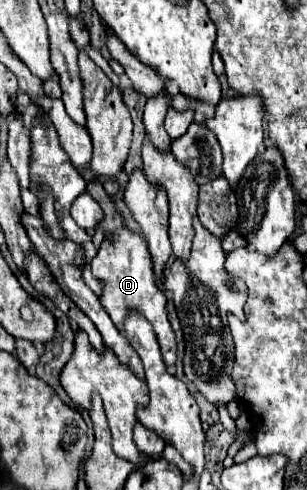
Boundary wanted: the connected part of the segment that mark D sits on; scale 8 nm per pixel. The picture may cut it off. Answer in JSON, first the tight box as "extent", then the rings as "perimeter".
{"extent":[91,229,177,365],"perimeter":[[[119,229],[113,235],[113,239],[103,241],[99,253],[91,261],[91,271],[93,271],[93,275],[97,279],[103,281],[103,291],[101,291],[99,301],[101,301],[103,309],[109,313],[109,317],[113,319],[113,323],[117,325],[119,333],[123,337],[127,337],[127,333],[123,329],[125,317],[129,313],[133,313],[133,311],[141,313],[153,325],[153,331],[157,335],[157,341],[159,341],[165,365],[173,365],[175,363],[177,345],[175,345],[173,329],[169,325],[167,311],[165,311],[167,297],[165,297],[165,291],[157,285],[157,279],[155,279],[155,273],[153,273],[151,253],[149,253],[145,241],[135,231],[131,231],[131,229]]]}

